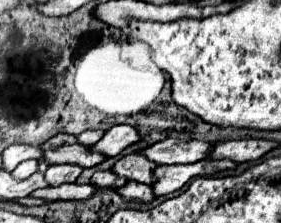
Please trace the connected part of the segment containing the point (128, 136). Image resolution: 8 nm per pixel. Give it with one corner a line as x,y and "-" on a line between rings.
115,125
111,127
105,137
101,141
97,141
91,149
93,151
101,151
107,157
115,157
119,155
123,149
127,149
129,145
141,141
141,135
137,133
137,129
133,129
131,125

